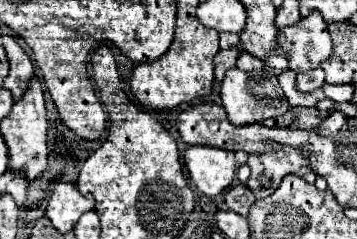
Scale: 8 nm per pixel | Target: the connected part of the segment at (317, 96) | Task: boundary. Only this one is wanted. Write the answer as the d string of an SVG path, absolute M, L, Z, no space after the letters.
M284 85L284 93L290 101L290 107L314 107L316 103L325 97L320 89L312 93L302 93L294 85Z

